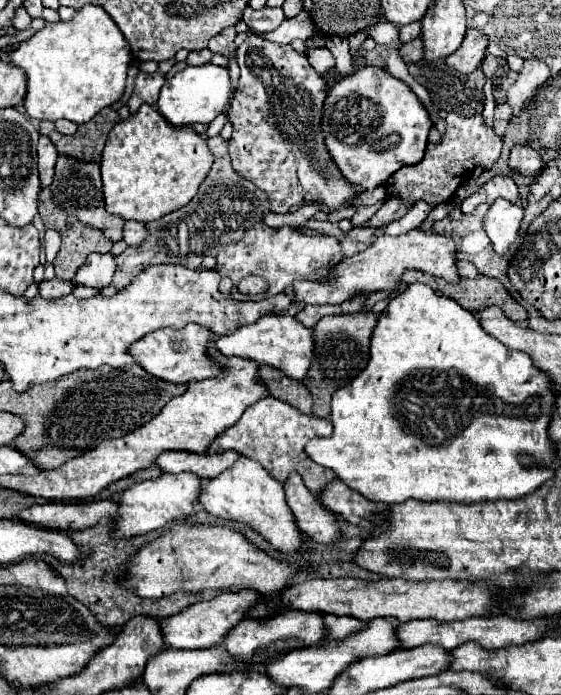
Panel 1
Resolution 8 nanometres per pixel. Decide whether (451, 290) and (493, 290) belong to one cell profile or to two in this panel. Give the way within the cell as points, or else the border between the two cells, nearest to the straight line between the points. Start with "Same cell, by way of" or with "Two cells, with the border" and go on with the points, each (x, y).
Same cell, by way of (472, 295)

